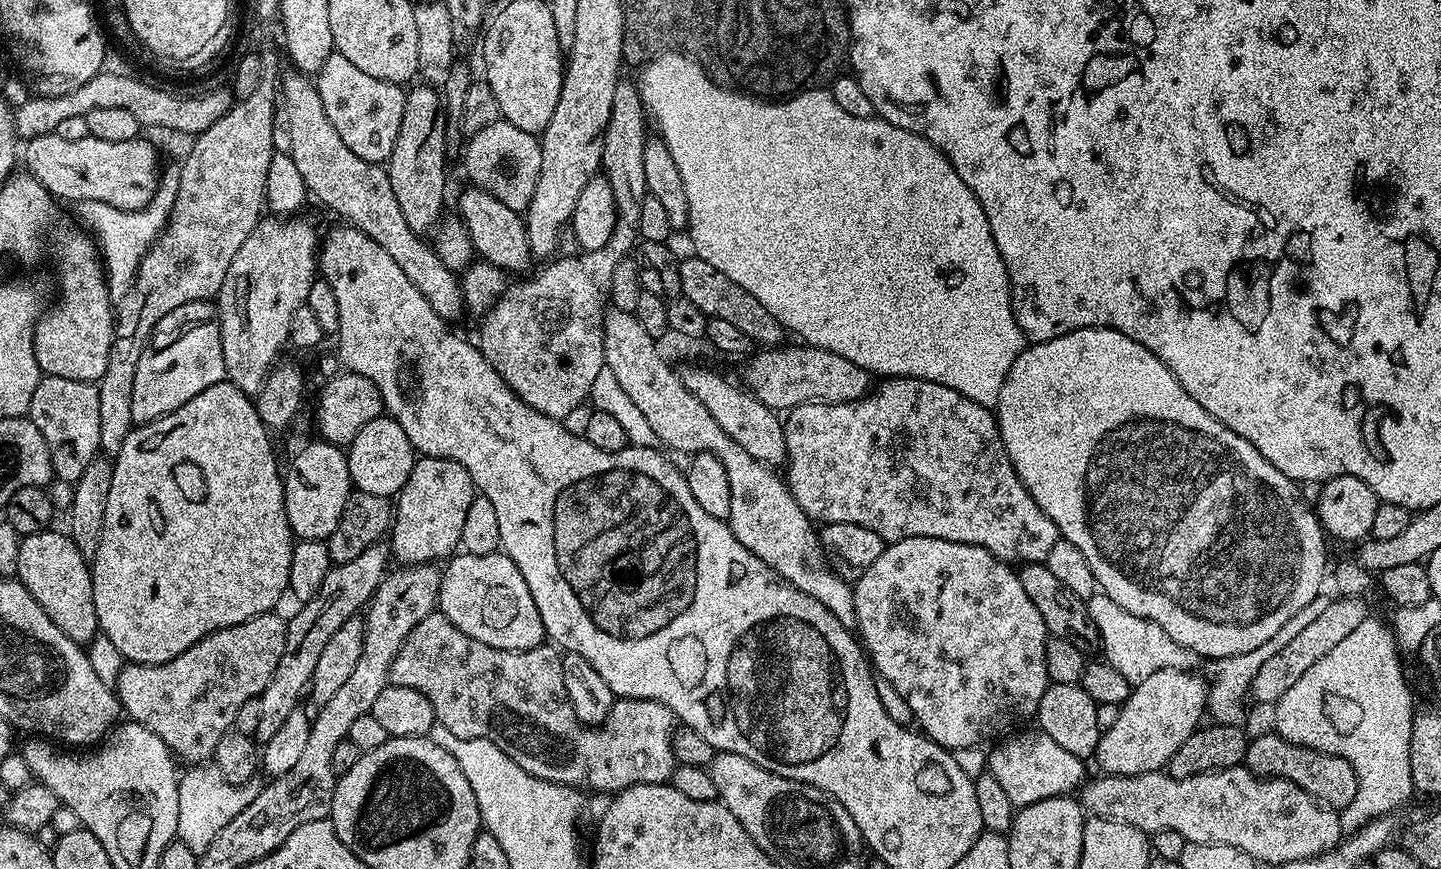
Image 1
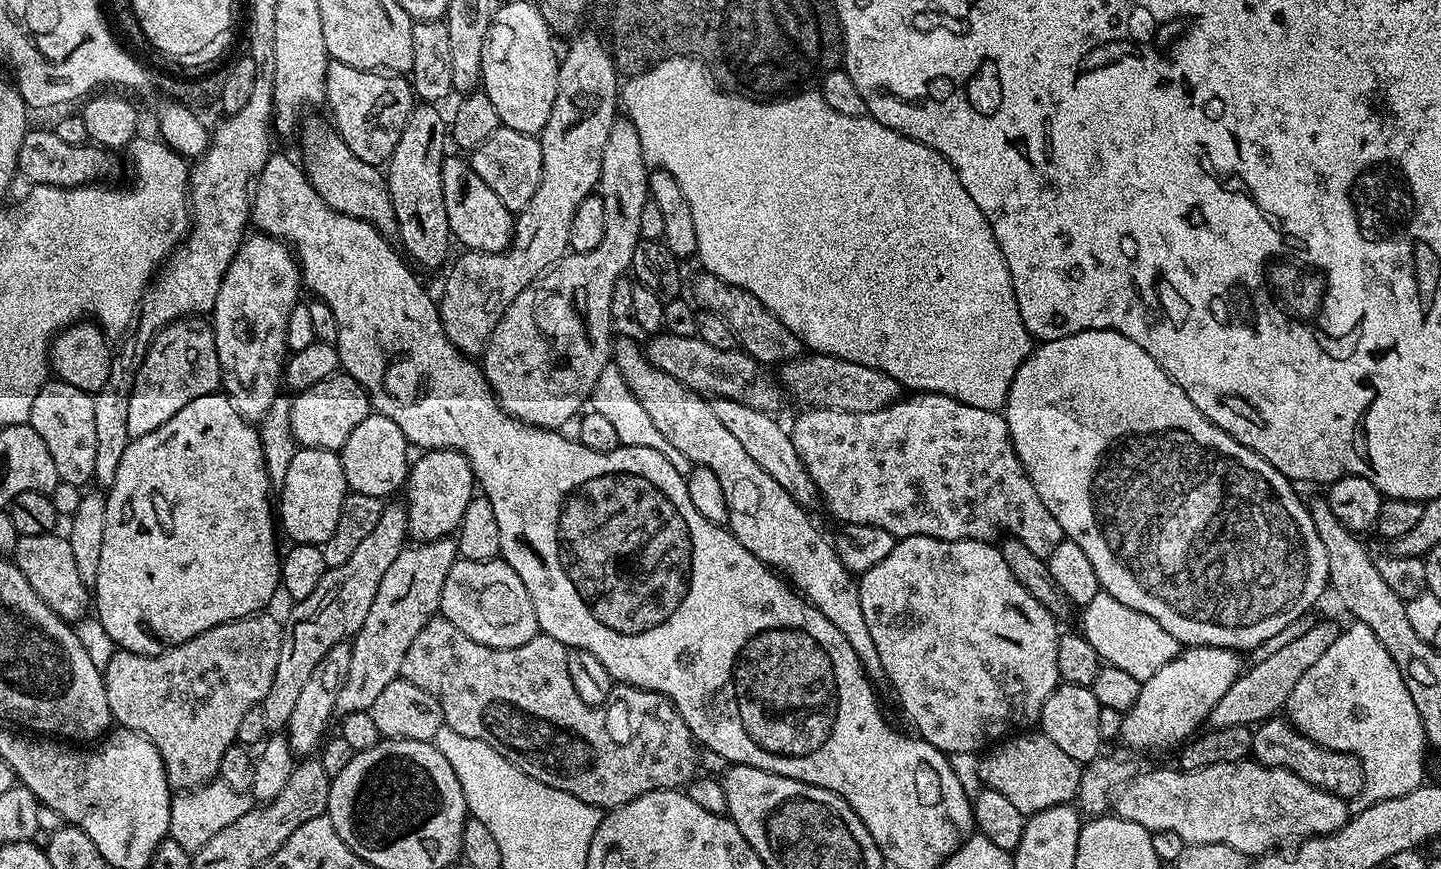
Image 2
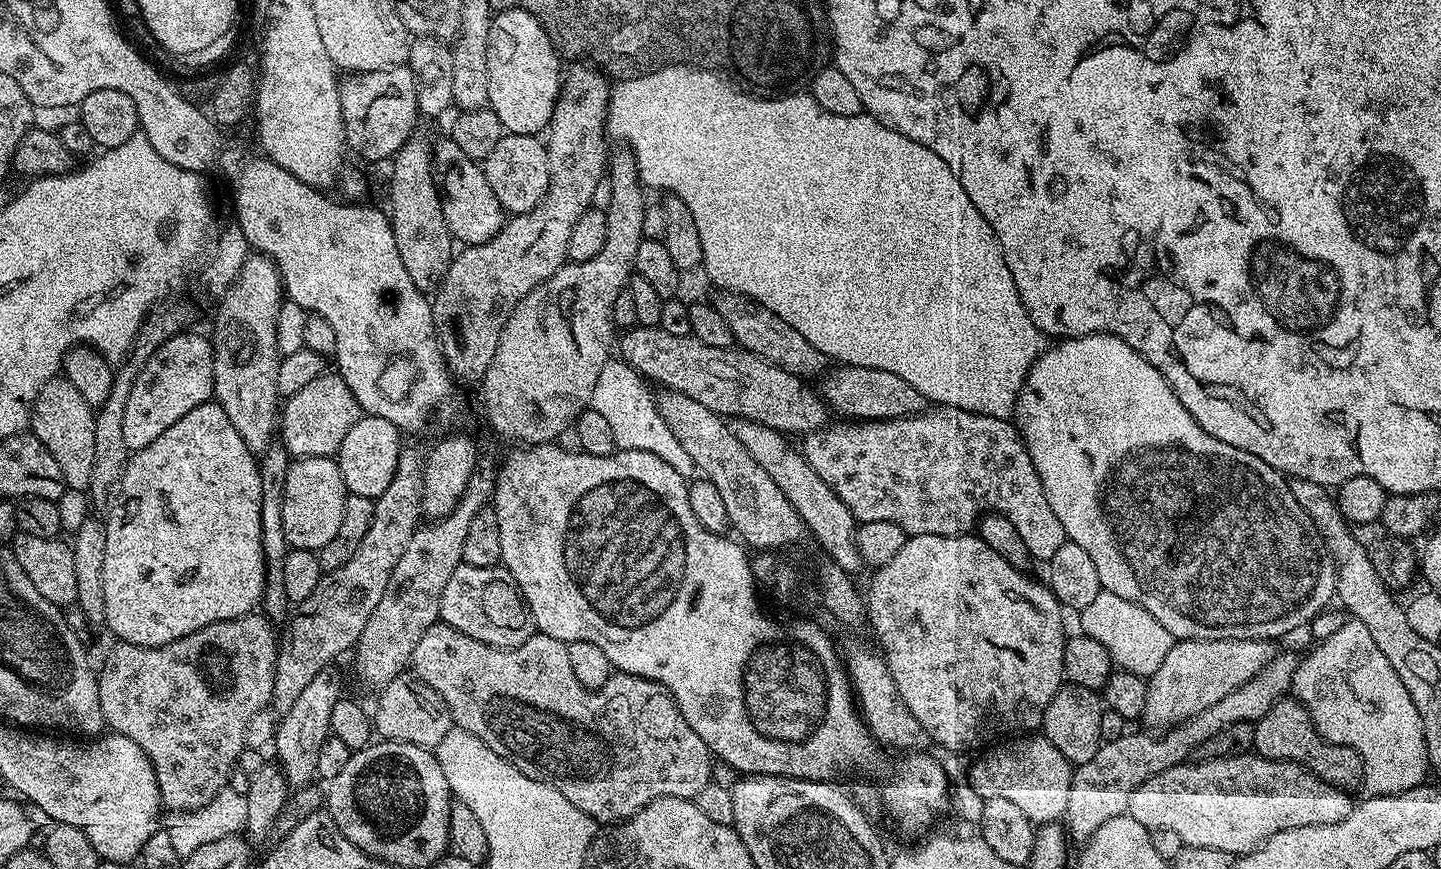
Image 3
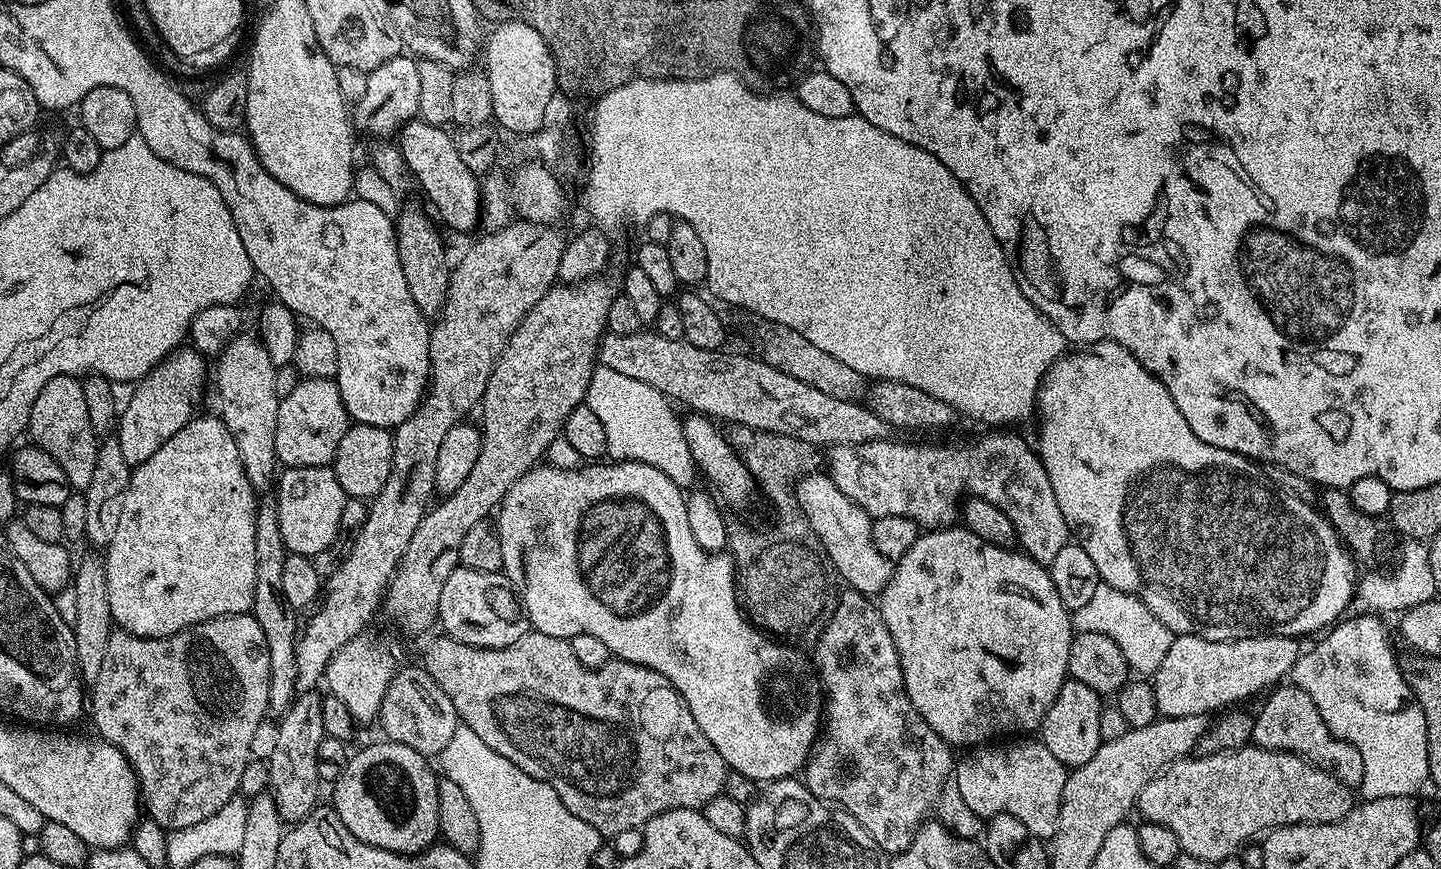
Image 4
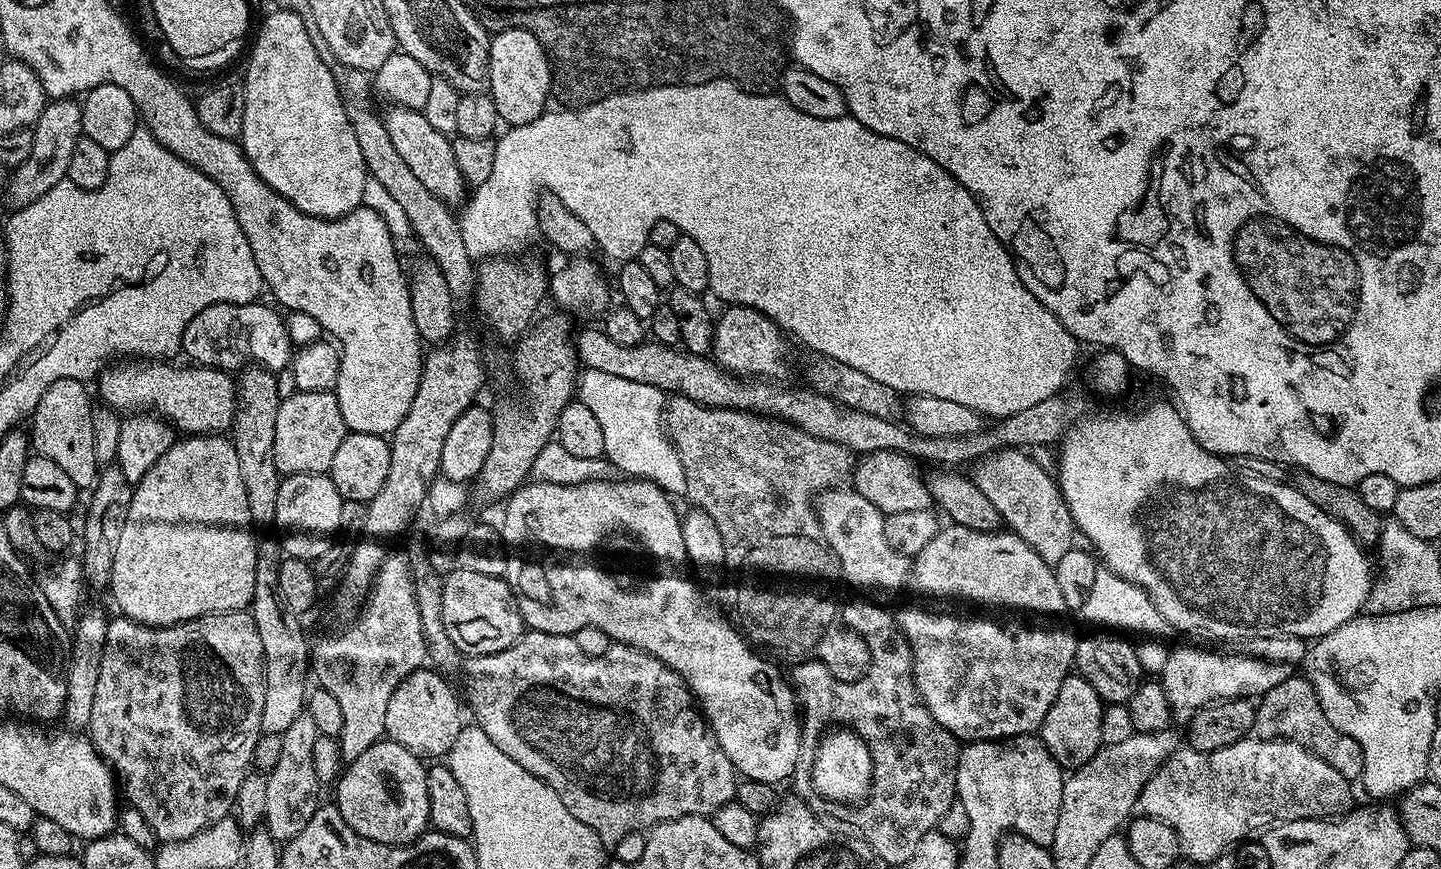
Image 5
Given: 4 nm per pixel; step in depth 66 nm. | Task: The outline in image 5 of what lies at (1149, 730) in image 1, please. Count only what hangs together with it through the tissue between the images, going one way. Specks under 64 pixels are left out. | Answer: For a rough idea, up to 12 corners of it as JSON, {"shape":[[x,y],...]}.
{"shape":[[1298,636],[1252,652],[1184,644],[1158,680],[1173,709],[1259,697],[1297,675]]}

